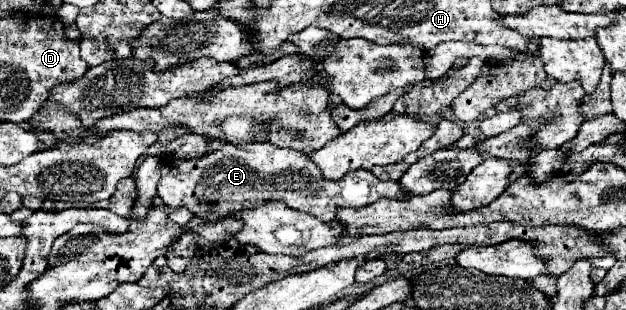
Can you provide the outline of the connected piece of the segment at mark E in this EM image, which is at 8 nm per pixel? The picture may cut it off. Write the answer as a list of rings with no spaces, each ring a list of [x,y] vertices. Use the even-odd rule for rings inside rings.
[[[224,144],[224,148],[212,152],[210,156],[194,158],[194,160],[178,160],[168,158],[164,154],[162,178],[158,182],[158,196],[166,206],[178,208],[186,206],[192,214],[214,222],[228,212],[236,212],[240,208],[250,208],[262,204],[266,200],[280,200],[292,210],[308,212],[324,222],[332,222],[336,208],[362,208],[366,204],[376,202],[384,196],[408,196],[398,182],[378,180],[368,170],[348,172],[348,176],[332,182],[322,180],[320,170],[314,164],[308,164],[306,154],[292,148],[278,148],[274,144]],[[286,172],[286,182],[276,182],[280,174]]]

